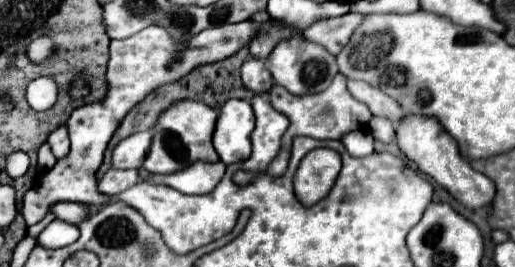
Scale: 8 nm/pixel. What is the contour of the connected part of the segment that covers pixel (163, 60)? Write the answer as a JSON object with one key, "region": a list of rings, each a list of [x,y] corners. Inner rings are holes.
{"region":[[[243,21],[235,25],[217,25],[217,27],[203,29],[195,37],[189,37],[187,43],[183,45],[183,43],[177,43],[163,27],[151,25],[133,37],[111,41],[109,45],[111,57],[109,57],[107,73],[105,73],[107,93],[97,103],[87,103],[73,109],[67,121],[69,137],[71,137],[71,151],[63,159],[57,159],[53,169],[39,175],[35,179],[35,185],[23,197],[21,213],[25,217],[27,227],[39,223],[55,201],[79,201],[79,203],[91,203],[91,205],[105,205],[109,197],[97,191],[95,171],[103,163],[103,153],[107,149],[107,143],[113,137],[119,123],[123,121],[123,117],[129,113],[129,109],[137,105],[137,101],[141,101],[155,87],[165,85],[169,81],[177,81],[199,65],[215,63],[225,57],[231,57],[237,49],[241,49],[243,45],[249,45],[249,41],[255,37],[255,31],[257,29],[251,21]]]}

